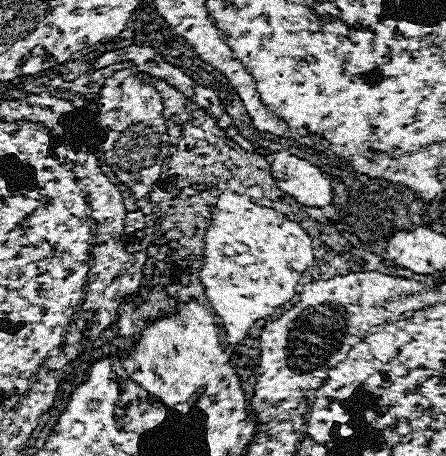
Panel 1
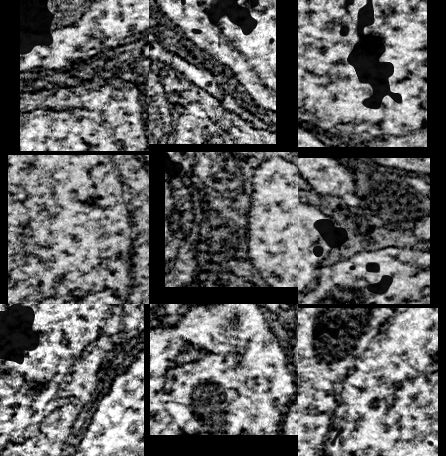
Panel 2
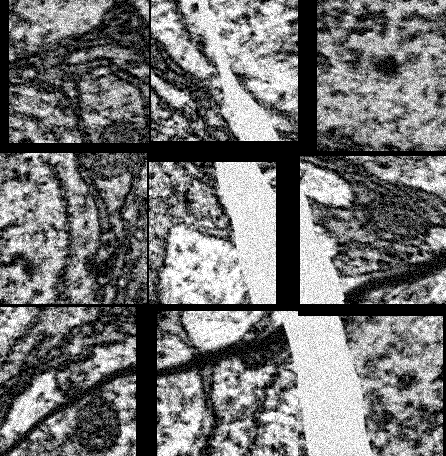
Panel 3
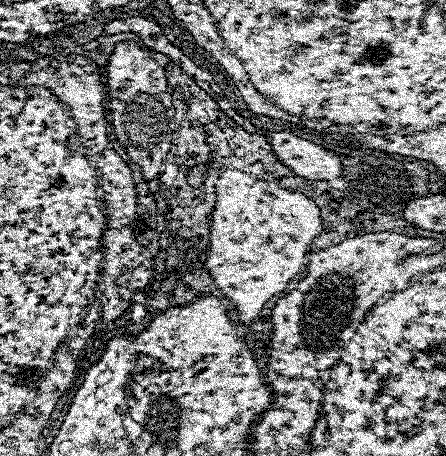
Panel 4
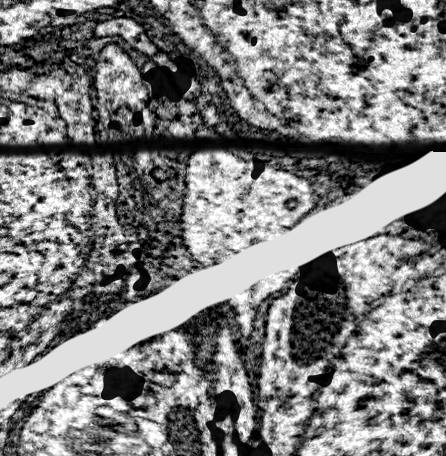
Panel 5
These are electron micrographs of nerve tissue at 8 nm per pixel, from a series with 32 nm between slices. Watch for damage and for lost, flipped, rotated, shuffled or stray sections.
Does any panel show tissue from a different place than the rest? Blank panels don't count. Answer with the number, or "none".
none

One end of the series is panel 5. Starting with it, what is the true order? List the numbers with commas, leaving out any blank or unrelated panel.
5, 2, 4, 1, 3

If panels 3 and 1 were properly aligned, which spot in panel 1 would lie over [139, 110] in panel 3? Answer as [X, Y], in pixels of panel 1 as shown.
[158, 112]

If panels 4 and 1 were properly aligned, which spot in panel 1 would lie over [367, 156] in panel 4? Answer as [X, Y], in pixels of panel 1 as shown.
[355, 180]

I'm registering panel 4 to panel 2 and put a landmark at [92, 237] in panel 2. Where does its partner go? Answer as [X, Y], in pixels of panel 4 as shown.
[60, 219]

